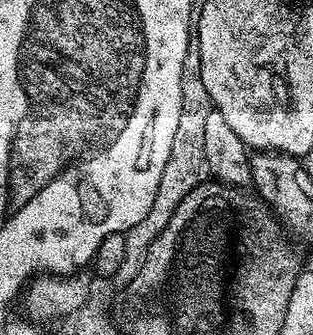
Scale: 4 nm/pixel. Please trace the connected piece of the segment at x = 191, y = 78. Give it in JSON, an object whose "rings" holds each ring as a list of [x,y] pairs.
{"rings":[[[188,54],[183,63],[183,80],[181,81],[181,121],[177,121],[177,134],[173,137],[173,149],[169,149],[169,161],[165,173],[161,173],[161,185],[157,185],[157,197],[153,197],[153,206],[145,213],[142,221],[137,221],[125,232],[125,261],[115,275],[114,282],[126,285],[142,265],[147,251],[157,241],[157,237],[169,225],[169,217],[177,213],[177,205],[197,189],[197,185],[208,182],[209,172],[205,161],[205,121],[213,109],[205,81],[201,81],[201,61],[198,54]]]}

